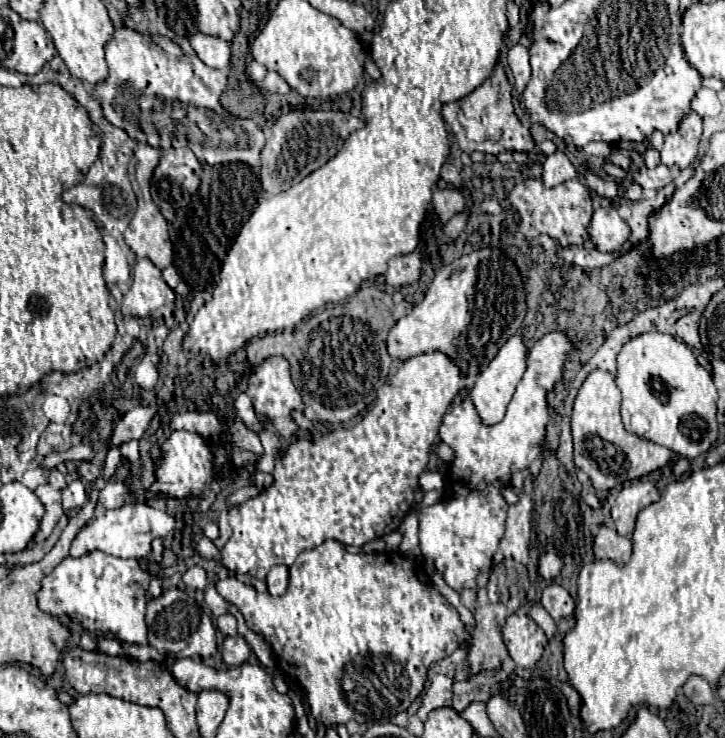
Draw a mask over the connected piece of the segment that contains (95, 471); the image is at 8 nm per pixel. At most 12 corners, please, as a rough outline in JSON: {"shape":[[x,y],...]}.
{"shape":[[89,461],[79,465],[79,475],[87,481],[97,481],[101,469]]}

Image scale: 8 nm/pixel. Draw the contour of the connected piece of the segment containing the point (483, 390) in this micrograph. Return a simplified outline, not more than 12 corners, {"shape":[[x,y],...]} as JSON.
{"shape":[[513,335],[469,397],[483,423],[505,417],[527,369],[523,335]]}

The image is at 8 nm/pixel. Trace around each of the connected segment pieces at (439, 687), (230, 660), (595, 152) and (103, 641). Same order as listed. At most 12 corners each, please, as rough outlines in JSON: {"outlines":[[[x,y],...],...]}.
{"outlines":[[[435,675],[417,711],[421,721],[439,707],[451,707],[453,681]],[[241,635],[225,637],[223,661],[241,665],[251,655]],[[591,141],[585,153],[591,157],[607,157],[613,145]],[[99,637],[97,645],[101,653],[123,655],[119,641]]]}

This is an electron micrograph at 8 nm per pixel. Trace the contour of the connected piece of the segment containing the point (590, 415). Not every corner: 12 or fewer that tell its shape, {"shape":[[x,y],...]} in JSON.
{"shape":[[591,371],[573,405],[575,467],[609,491],[673,451],[627,433],[621,391]]}

